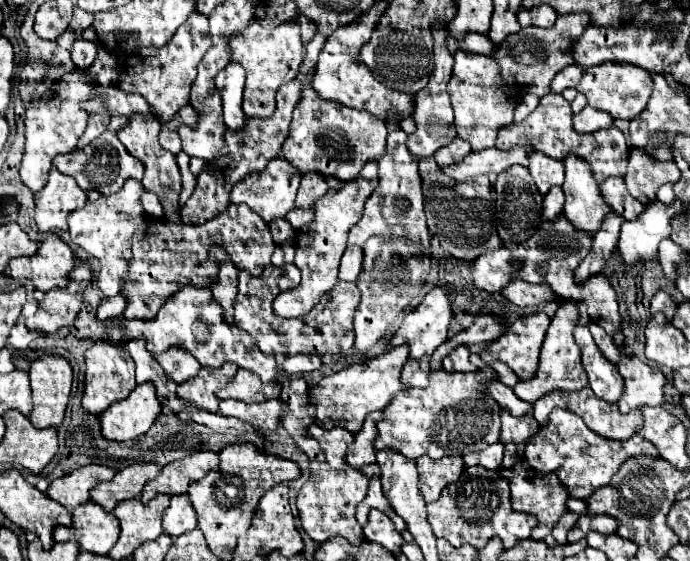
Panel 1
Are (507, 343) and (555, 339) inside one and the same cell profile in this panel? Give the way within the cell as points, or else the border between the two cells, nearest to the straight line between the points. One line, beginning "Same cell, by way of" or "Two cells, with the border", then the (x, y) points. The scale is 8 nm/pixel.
Two cells, with the border (520, 380), (528, 381), (529, 379), (535, 377), (537, 369), (539, 368), (540, 350), (543, 346), (545, 335), (547, 329), (549, 328), (551, 319)

